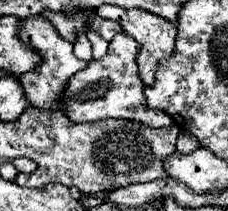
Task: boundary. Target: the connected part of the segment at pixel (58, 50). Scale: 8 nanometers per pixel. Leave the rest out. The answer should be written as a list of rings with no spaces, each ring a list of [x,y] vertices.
[[[27,18],[23,20],[23,30],[21,30],[21,38],[23,42],[27,42],[29,46],[33,46],[41,56],[43,56],[43,62],[39,68],[31,70],[31,72],[25,72],[19,76],[19,82],[25,90],[25,98],[31,106],[35,108],[41,108],[41,110],[61,110],[65,112],[65,106],[63,106],[63,90],[67,88],[67,82],[69,78],[83,70],[87,66],[87,62],[79,60],[75,54],[73,54],[73,44],[71,42],[65,42],[57,32],[55,28],[45,20],[45,18]]]

